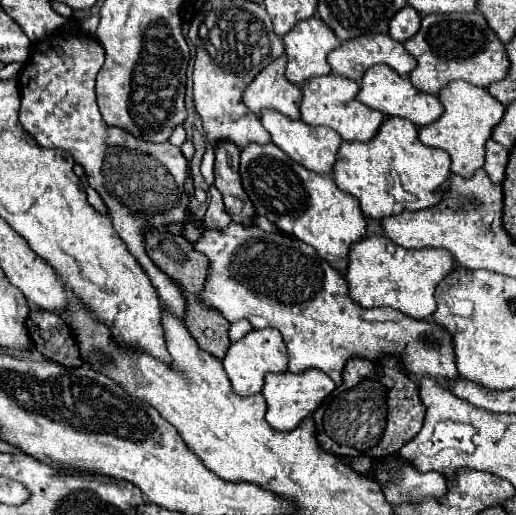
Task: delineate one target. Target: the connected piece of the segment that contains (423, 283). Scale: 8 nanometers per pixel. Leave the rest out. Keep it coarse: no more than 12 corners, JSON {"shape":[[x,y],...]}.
{"shape":[[388,236],[350,246],[348,296],[422,320],[452,270],[446,250]]}

